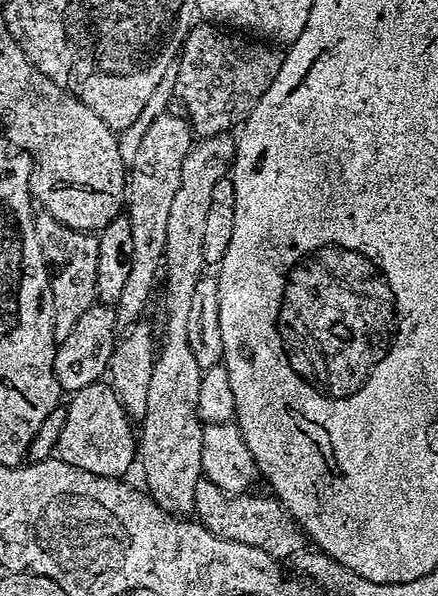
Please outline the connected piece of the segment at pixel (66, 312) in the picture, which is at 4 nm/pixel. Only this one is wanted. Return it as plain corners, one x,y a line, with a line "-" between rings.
39,209
35,213
34,227
36,228
36,236
40,240
42,255
46,257
47,263
52,267
50,299
52,300
52,312
54,313
54,341
60,343
68,336
68,332
72,332
72,327
75,326
76,320
80,320
80,315
88,312
88,308
95,305
98,296
96,292
98,240
93,233
85,230
73,230
64,224
60,224
60,220
56,220
56,216
52,216
44,209

